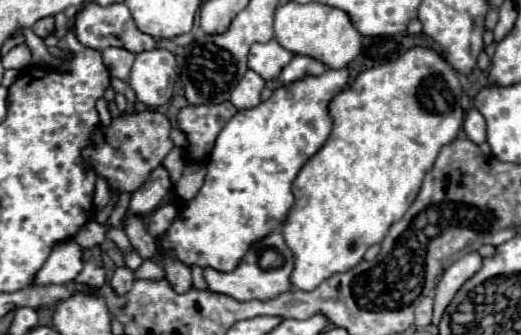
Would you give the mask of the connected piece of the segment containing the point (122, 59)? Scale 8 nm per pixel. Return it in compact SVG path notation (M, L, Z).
M109 47L101 55L103 55L103 65L109 69L111 77L117 77L121 81L129 79L129 73L135 61L135 53L125 51L121 47Z

